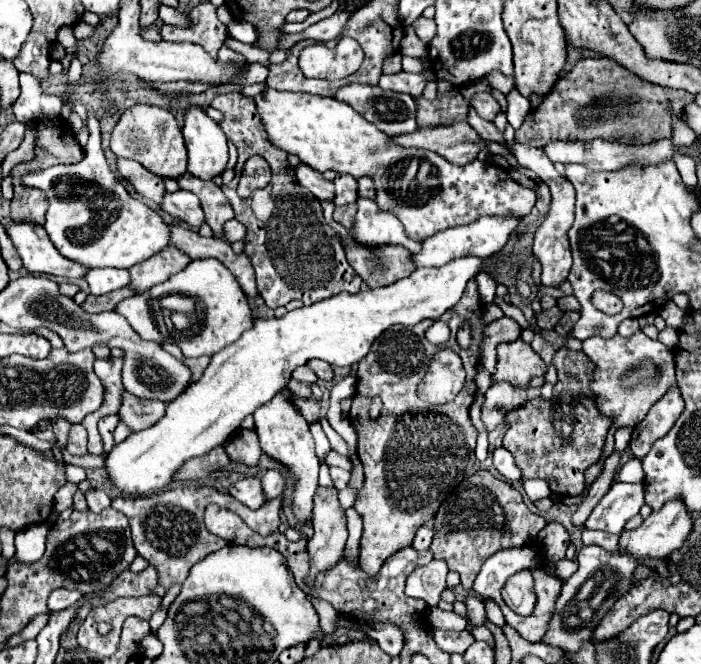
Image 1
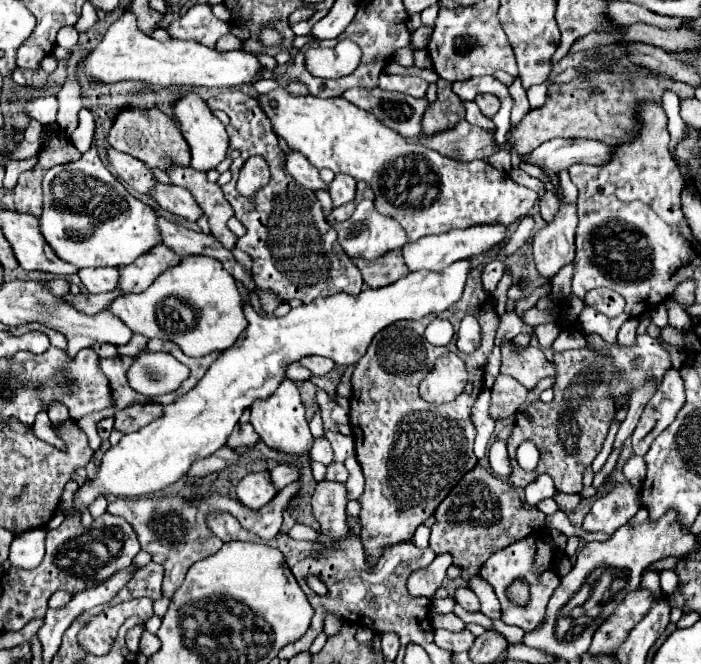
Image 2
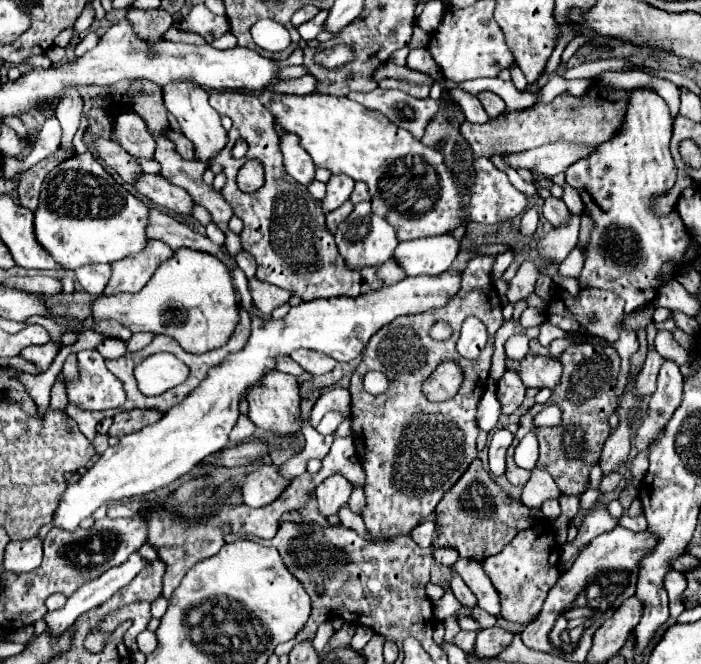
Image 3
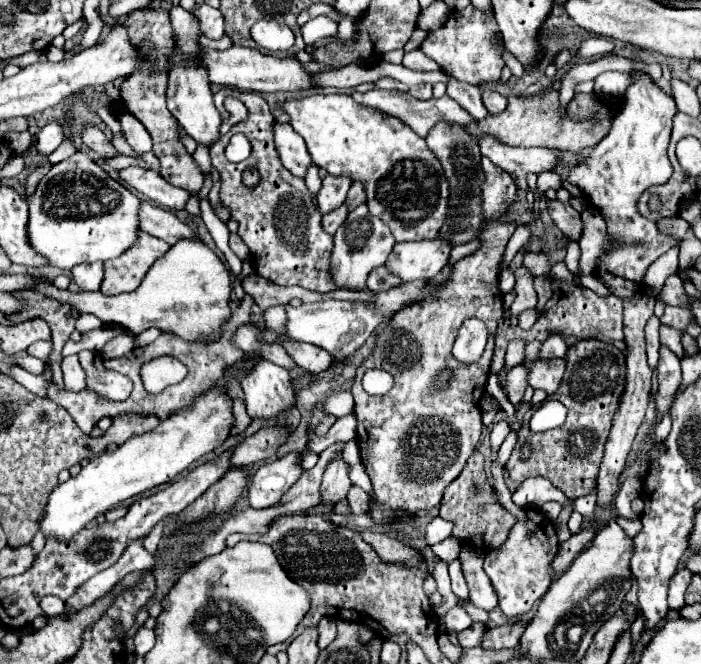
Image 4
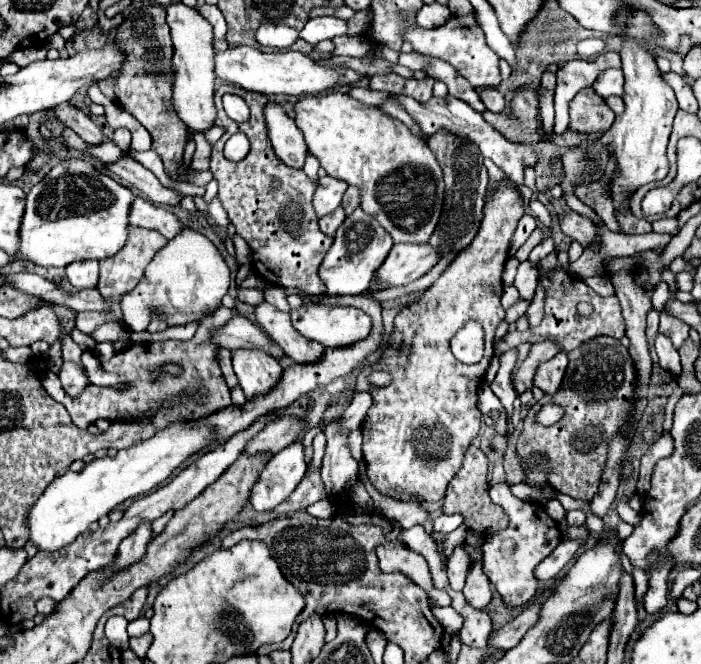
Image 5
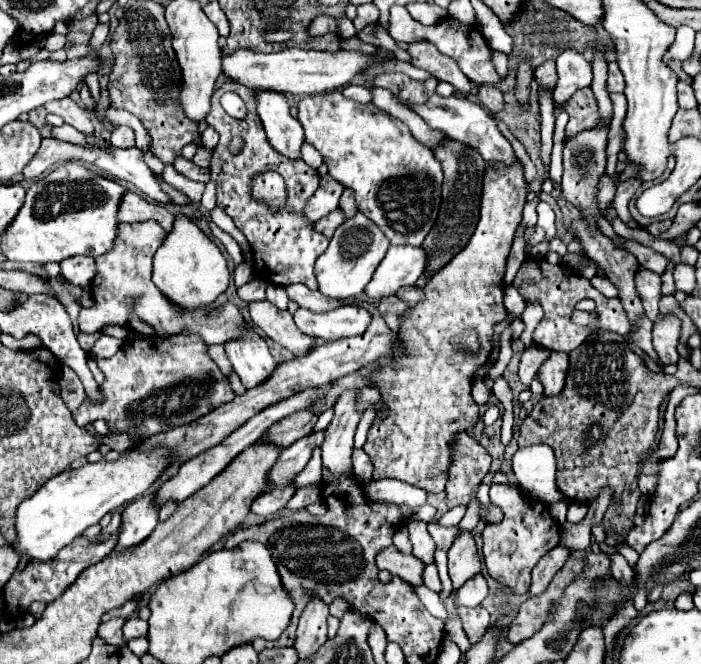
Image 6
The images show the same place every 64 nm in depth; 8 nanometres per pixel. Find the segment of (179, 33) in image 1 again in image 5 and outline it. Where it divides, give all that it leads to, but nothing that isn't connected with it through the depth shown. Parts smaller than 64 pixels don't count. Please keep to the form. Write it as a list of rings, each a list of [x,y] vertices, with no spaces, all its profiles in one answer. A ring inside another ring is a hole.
[[[204,4],[204,6],[198,6],[198,12],[212,24],[214,38],[224,38],[226,36],[226,20],[224,20],[222,12],[218,10],[218,6]]]

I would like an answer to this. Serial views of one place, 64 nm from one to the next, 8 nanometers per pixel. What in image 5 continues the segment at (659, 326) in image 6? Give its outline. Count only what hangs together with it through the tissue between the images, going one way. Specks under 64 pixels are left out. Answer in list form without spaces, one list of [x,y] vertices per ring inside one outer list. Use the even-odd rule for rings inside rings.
[[[658,334],[656,338],[656,352],[658,352],[658,366],[670,374],[670,378],[680,376],[682,366],[680,366],[680,356],[678,350],[672,346],[670,338]]]

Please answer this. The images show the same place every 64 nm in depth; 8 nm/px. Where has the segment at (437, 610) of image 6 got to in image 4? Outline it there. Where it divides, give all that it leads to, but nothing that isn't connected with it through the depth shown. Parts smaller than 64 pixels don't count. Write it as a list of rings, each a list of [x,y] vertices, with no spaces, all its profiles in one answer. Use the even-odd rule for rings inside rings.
[[[452,608],[452,610],[444,616],[444,622],[446,622],[446,628],[448,628],[448,630],[456,630],[456,632],[466,630],[466,628],[470,628],[470,626],[474,624],[472,618],[470,618],[470,614],[468,614],[464,608]]]

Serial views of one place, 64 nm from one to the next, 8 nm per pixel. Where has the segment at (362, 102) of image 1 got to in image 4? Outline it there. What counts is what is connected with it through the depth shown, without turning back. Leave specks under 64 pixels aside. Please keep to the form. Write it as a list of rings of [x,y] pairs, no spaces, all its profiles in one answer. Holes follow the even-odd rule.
[[[370,90],[366,94],[360,94],[360,92],[352,92],[352,98],[362,104],[362,106],[368,106],[368,108],[376,108],[388,116],[394,116],[398,118],[402,124],[406,124],[408,128],[412,128],[418,136],[426,136],[428,130],[438,122],[438,120],[446,120],[450,124],[460,124],[460,126],[466,126],[470,122],[474,122],[474,118],[464,112],[464,108],[460,108],[460,104],[456,104],[456,100],[448,98],[448,96],[442,96],[442,98],[430,98],[426,102],[422,100],[416,100],[414,96],[408,96],[406,92],[400,92],[400,90]]]

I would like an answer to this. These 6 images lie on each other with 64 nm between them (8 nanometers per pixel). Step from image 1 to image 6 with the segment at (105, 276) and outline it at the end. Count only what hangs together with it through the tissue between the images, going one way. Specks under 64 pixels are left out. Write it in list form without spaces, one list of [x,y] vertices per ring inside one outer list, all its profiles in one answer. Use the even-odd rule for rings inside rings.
[[[74,256],[60,264],[64,278],[74,286],[90,286],[96,276],[96,262],[88,256]]]

